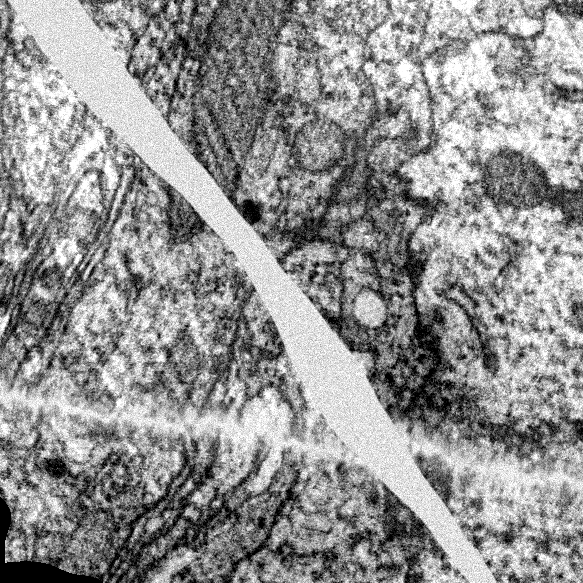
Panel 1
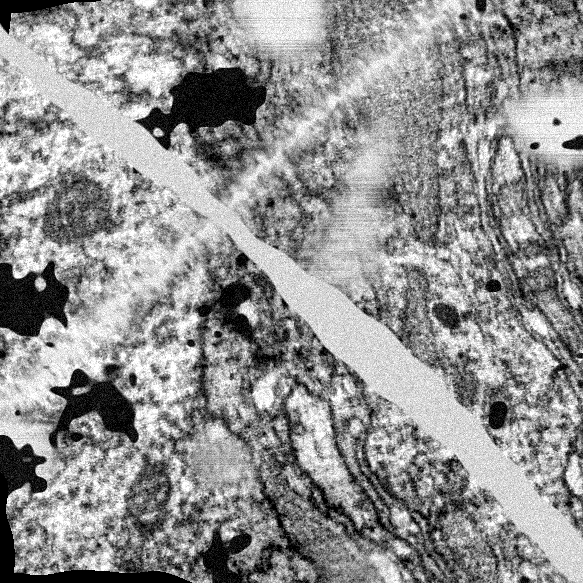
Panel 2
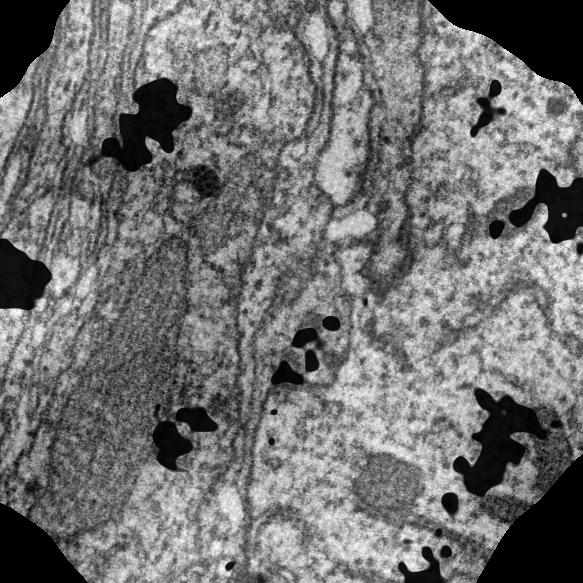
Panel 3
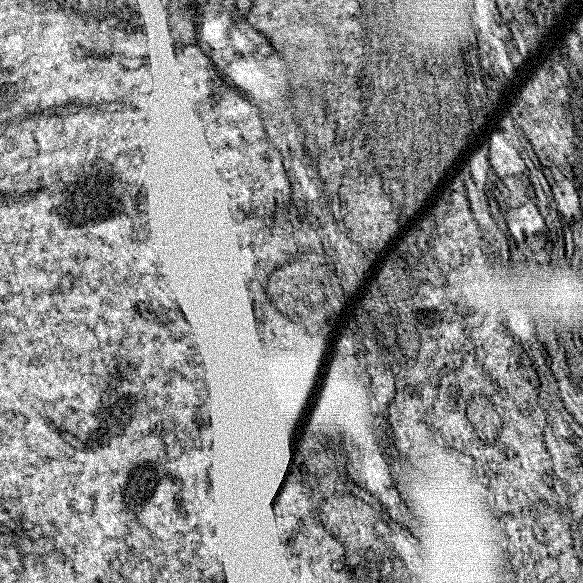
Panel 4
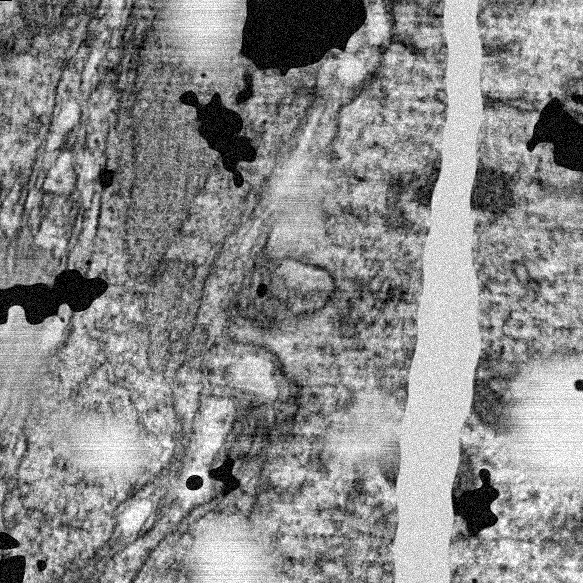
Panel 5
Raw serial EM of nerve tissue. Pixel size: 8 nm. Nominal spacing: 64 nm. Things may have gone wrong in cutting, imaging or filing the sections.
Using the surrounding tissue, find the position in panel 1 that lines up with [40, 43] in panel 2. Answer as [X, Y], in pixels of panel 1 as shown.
[570, 29]

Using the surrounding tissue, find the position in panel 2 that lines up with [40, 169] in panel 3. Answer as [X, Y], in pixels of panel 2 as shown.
[579, 241]

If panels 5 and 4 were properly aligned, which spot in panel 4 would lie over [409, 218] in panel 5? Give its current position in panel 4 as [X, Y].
[126, 232]

